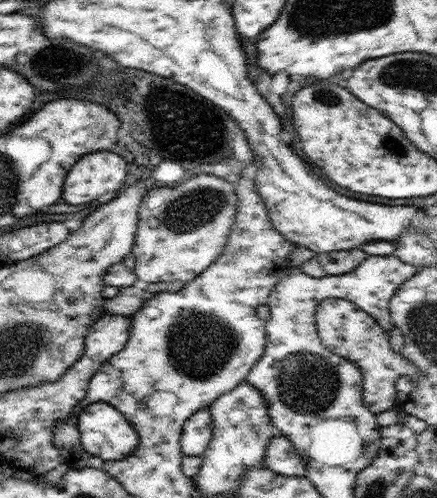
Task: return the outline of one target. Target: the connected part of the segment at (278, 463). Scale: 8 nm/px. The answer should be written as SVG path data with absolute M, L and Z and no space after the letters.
M276 433L266 447L265 467L284 476L301 477L307 466L292 442Z

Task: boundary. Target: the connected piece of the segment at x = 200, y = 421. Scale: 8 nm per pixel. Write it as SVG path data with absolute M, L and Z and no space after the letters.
M209 407L197 410L184 424L180 439L182 454L201 456L210 444L213 423Z

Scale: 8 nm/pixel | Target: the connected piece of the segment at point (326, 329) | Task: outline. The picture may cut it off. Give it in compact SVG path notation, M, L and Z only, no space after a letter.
M325 298L318 303L317 334L324 346L342 359L348 359L363 376L363 401L376 415L385 410L395 409L397 402L396 381L408 377L414 381L419 377L419 368L411 364L402 354L394 352L386 331L375 318L364 312L349 300Z

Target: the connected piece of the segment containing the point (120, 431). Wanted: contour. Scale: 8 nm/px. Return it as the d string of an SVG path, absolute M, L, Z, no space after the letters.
M107 402L89 404L84 412L80 413L76 426L84 450L90 451L95 456L102 457L110 462L126 458L137 449L139 444L139 436L130 425L130 422L117 408Z

